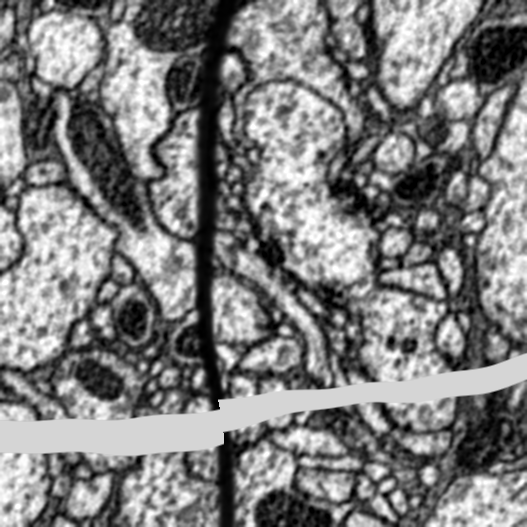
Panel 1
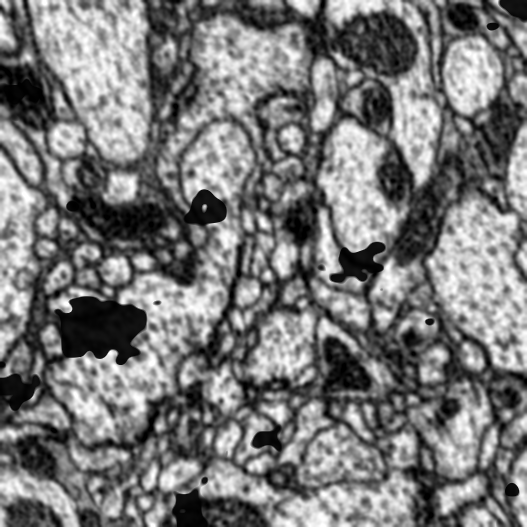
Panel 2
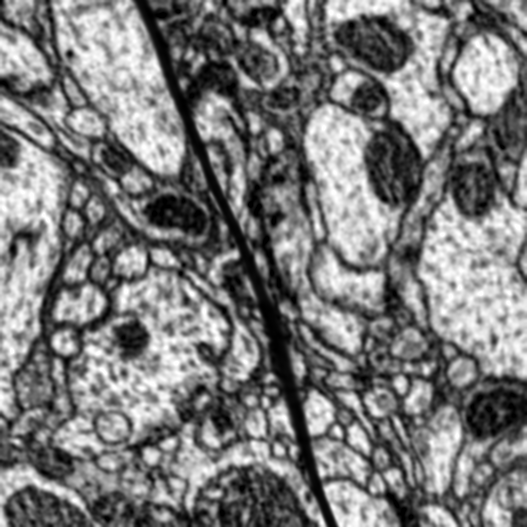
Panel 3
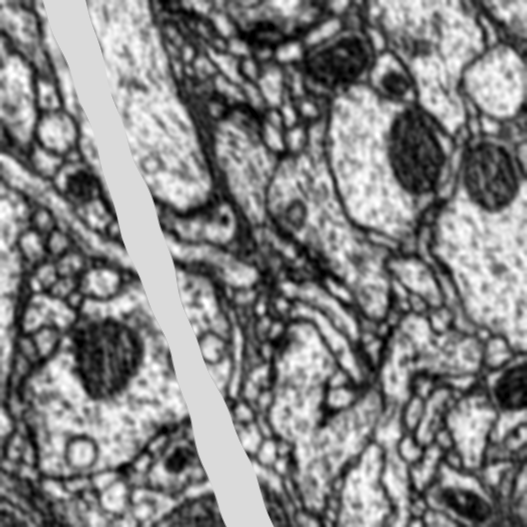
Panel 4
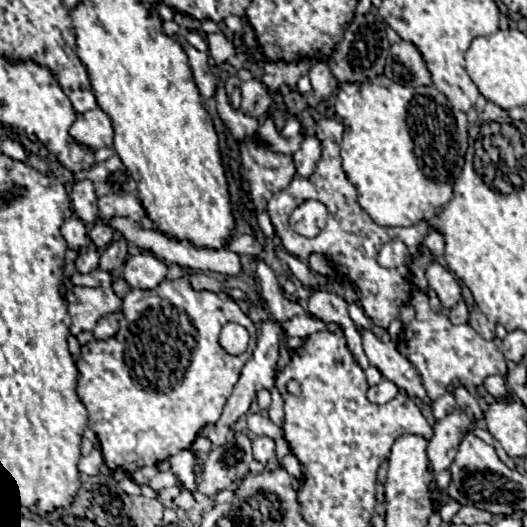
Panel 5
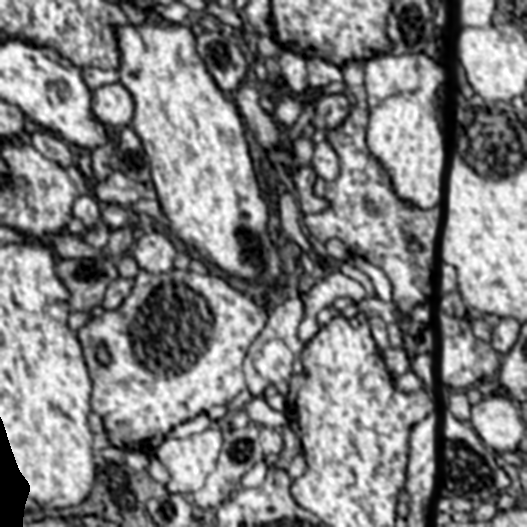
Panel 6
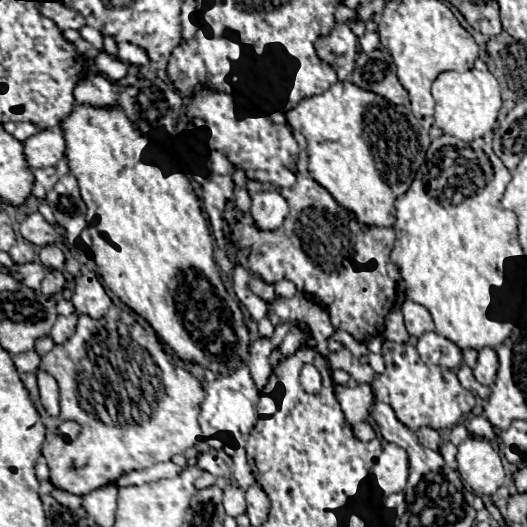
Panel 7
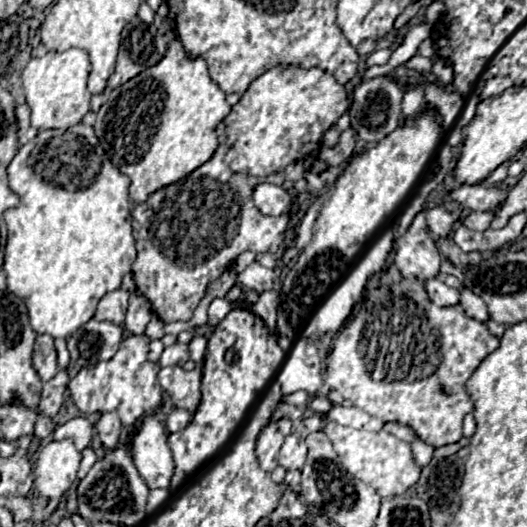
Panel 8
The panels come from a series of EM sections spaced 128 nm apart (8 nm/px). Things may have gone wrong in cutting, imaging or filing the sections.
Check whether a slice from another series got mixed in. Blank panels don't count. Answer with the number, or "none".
none

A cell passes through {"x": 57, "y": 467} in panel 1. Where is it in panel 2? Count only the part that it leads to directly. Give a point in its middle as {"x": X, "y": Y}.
{"x": 502, "y": 464}

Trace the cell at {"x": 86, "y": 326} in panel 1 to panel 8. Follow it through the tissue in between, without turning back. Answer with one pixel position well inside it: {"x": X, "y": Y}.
{"x": 44, "y": 357}

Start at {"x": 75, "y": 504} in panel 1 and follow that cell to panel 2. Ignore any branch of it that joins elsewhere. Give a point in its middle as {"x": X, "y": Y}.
{"x": 451, "y": 498}

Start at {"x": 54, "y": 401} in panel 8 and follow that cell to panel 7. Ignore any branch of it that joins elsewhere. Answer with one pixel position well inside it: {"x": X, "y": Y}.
{"x": 466, "y": 377}

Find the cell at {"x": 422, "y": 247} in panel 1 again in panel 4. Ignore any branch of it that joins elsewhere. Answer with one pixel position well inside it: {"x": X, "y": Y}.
{"x": 63, "y": 289}

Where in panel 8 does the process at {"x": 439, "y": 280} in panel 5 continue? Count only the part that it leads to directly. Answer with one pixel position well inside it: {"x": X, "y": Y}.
{"x": 111, "y": 308}

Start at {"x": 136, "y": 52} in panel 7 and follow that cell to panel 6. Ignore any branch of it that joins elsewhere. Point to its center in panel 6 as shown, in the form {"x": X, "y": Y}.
{"x": 225, "y": 15}

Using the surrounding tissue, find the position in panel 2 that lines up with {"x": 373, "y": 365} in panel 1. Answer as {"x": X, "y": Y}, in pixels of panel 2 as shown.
{"x": 140, "y": 396}

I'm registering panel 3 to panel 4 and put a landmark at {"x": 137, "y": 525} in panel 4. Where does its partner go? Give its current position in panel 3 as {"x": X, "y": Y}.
{"x": 185, "y": 494}

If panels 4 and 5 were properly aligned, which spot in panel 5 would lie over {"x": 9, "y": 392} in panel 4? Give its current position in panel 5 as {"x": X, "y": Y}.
{"x": 72, "y": 387}

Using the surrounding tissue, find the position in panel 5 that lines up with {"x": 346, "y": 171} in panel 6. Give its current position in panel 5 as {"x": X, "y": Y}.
{"x": 325, "y": 183}

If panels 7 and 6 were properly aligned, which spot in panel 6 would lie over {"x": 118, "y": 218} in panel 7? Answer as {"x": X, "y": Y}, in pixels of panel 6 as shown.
{"x": 181, "y": 177}

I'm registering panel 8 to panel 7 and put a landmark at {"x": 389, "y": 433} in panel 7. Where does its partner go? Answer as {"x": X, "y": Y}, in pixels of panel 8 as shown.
{"x": 156, "y": 421}

